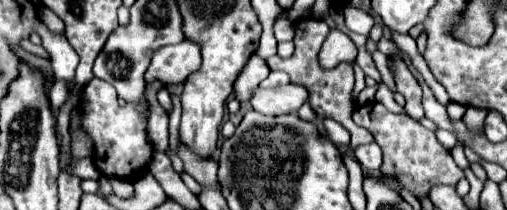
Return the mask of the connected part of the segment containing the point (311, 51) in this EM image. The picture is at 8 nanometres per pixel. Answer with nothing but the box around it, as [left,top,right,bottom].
[267,18,373,150]

